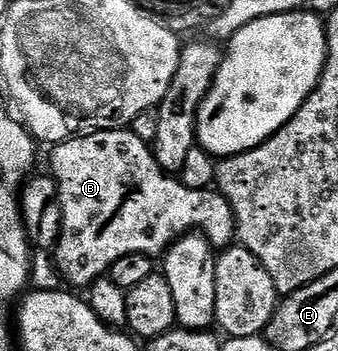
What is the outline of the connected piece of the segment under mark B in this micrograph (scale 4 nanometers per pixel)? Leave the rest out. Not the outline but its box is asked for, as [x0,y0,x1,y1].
[49,128,236,288]

